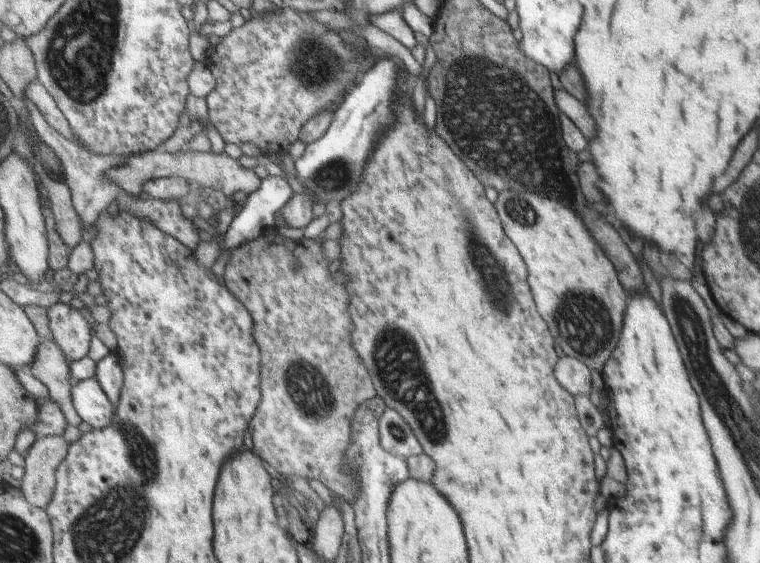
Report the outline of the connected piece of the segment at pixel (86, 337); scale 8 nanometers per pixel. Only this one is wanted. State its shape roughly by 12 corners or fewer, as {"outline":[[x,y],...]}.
{"outline":[[70,304],[49,309],[49,327],[67,361],[89,354],[91,328]]}

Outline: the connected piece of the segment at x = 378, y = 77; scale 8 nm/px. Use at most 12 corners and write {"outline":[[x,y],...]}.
{"outline":[[378,57],[347,92],[295,178],[341,204],[377,134],[395,120],[402,66]]}

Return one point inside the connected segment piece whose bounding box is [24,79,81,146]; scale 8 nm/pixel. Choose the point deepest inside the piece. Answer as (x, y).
(36, 91)

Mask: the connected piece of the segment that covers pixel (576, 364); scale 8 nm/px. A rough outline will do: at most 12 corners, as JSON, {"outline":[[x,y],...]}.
{"outline":[[559,358],[559,382],[569,394],[591,392],[588,367]]}

